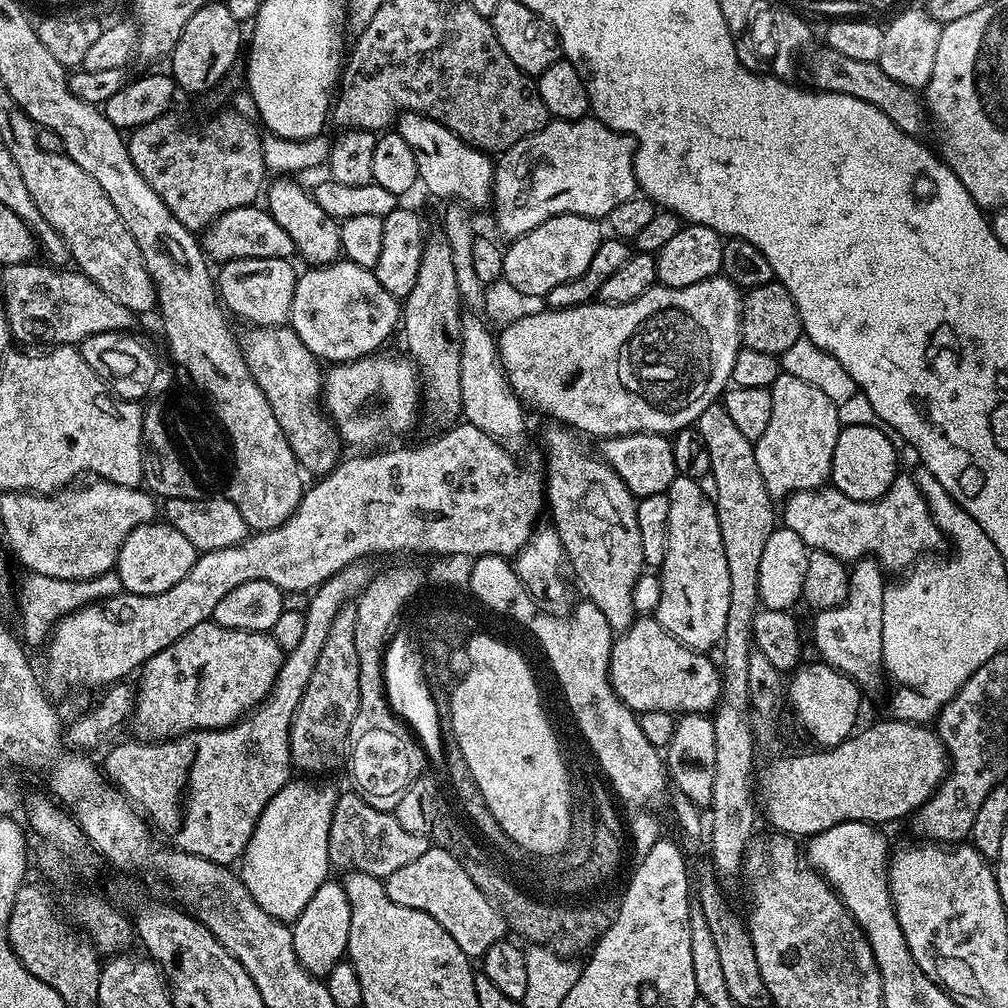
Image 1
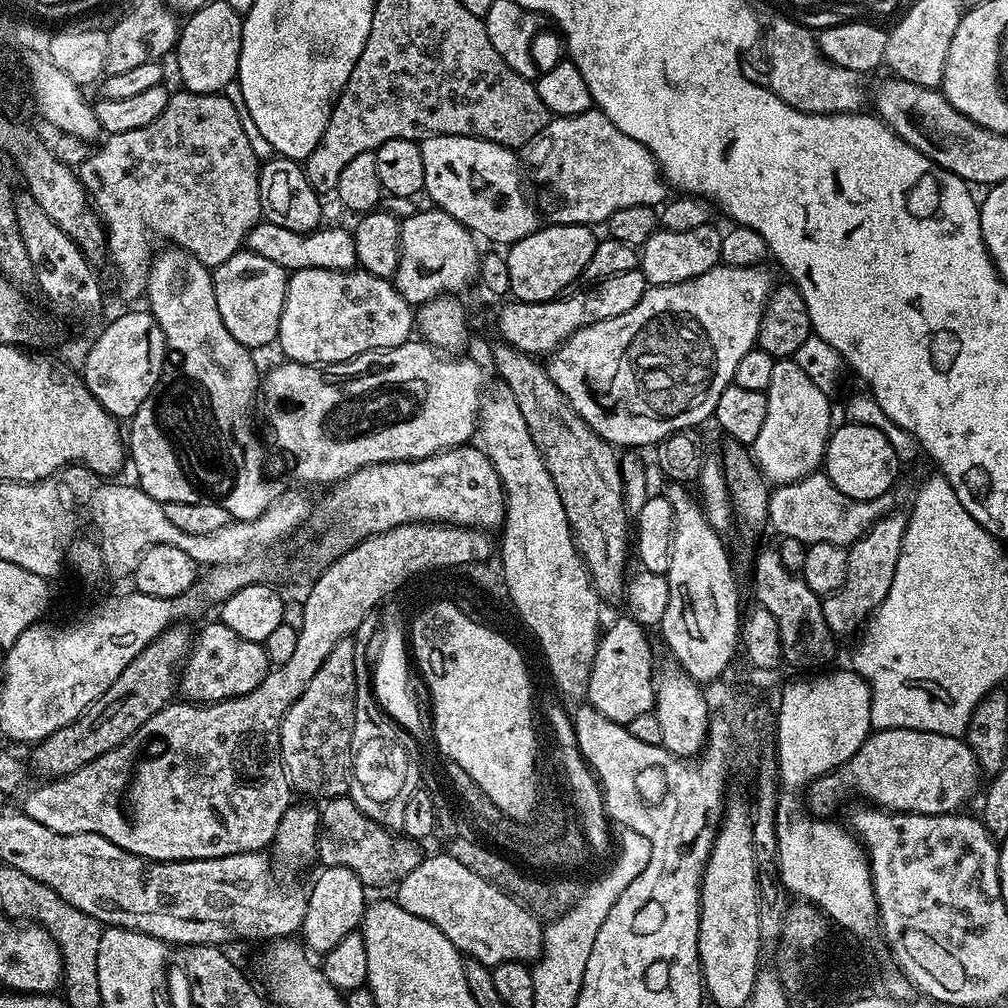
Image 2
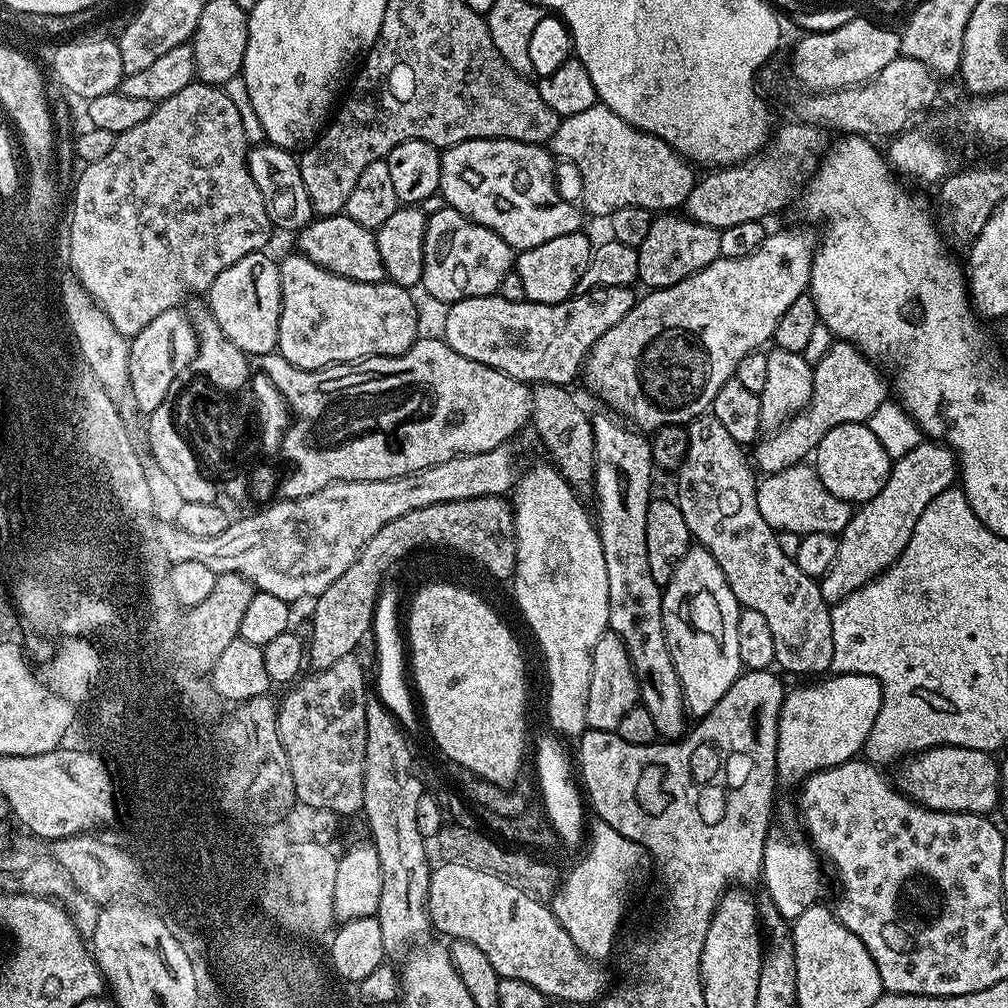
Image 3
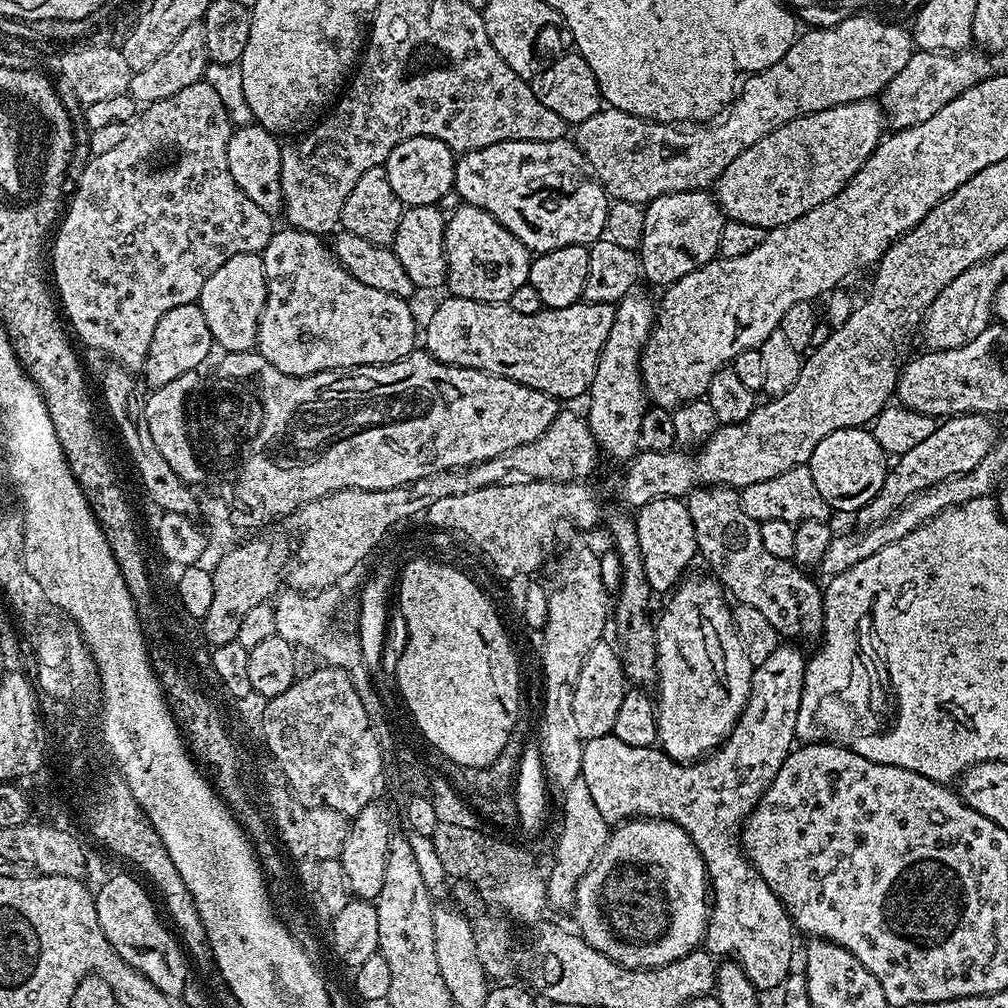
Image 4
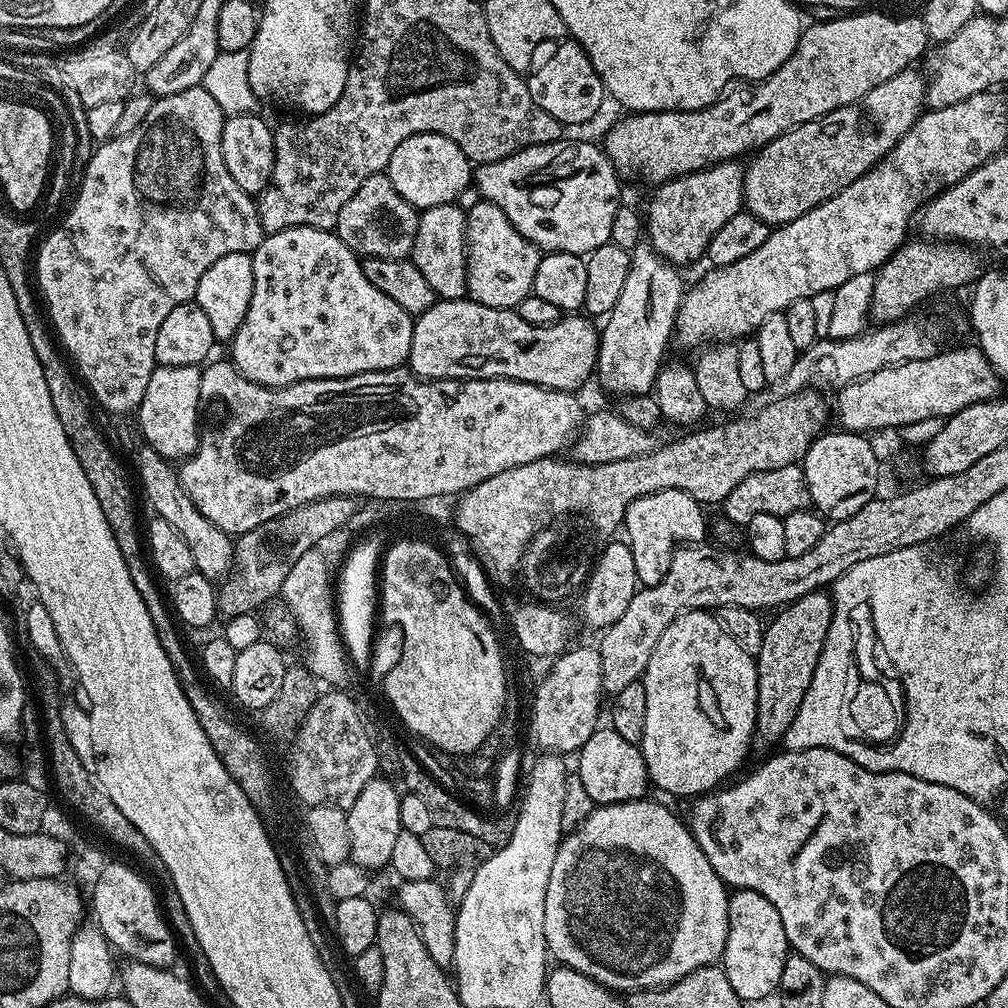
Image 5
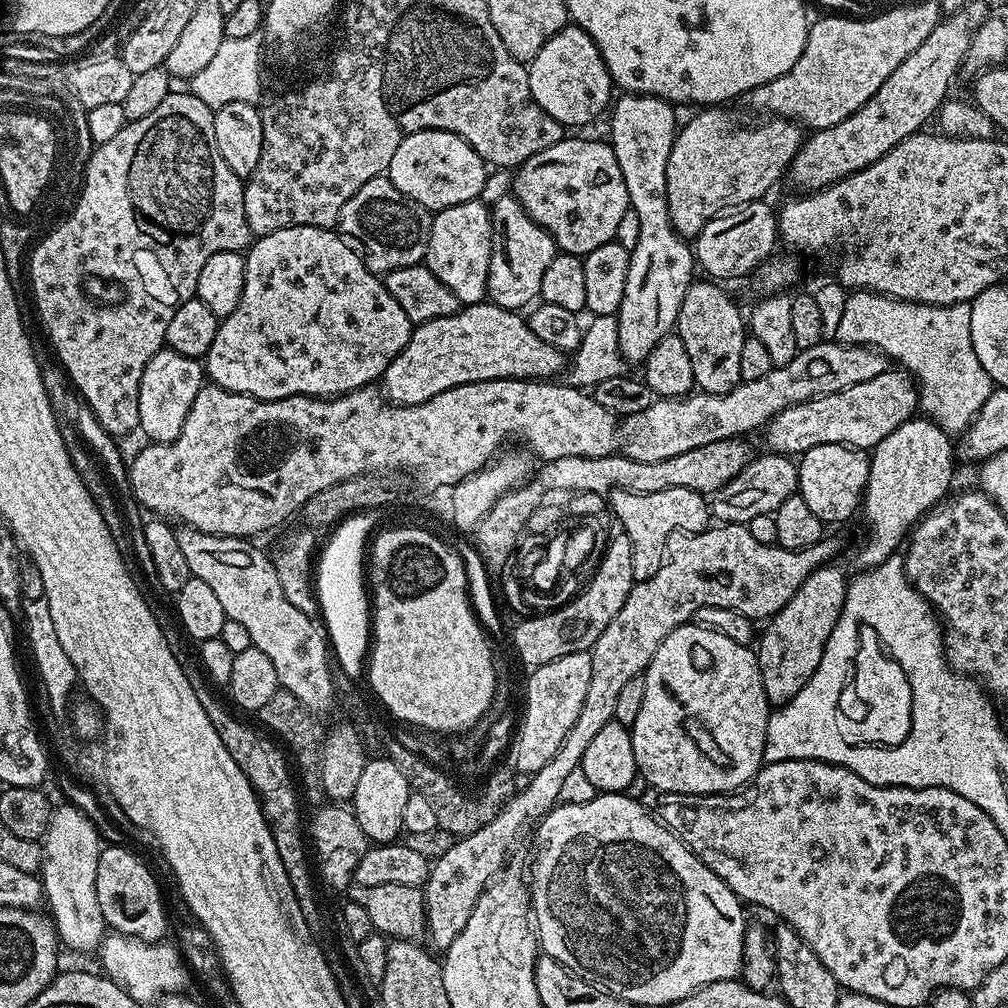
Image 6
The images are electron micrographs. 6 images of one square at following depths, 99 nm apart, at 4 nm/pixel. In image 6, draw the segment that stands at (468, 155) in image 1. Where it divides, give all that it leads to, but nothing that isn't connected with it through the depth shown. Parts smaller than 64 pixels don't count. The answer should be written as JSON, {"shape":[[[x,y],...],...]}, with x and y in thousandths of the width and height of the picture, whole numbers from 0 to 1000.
{"shape":[[[561,137],[542,145],[511,168],[507,193],[552,238],[553,247],[578,255],[585,248],[611,237],[613,220],[623,207],[621,181],[613,169],[606,142]]]}

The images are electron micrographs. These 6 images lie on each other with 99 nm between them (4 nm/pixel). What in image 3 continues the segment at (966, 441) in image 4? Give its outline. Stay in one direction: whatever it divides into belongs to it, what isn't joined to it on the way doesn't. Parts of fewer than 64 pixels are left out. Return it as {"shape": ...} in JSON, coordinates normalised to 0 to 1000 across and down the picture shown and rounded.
{"shape":[[[916,438],[906,445],[890,451],[885,458],[885,465],[871,490],[846,507],[845,514],[837,527],[832,529],[831,554],[827,562],[813,576],[815,593],[822,601],[838,595],[843,588],[857,579],[868,575],[880,565],[899,546],[915,506],[931,494],[938,485],[945,483],[950,476],[950,452],[936,438]]]}

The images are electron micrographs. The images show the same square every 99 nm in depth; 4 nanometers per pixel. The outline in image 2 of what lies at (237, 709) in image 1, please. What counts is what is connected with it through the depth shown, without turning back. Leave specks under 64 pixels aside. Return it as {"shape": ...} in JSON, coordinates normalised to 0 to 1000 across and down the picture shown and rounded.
{"shape":[[[217,617],[206,619],[197,628],[193,628],[189,644],[177,667],[177,683],[181,688],[184,687],[188,695],[200,698],[213,698],[216,694],[231,694],[240,688],[248,688],[248,685],[252,685],[252,681],[256,681],[260,677],[260,673],[264,673],[264,669],[268,665],[266,650],[262,644],[261,638],[256,635],[245,635],[236,629],[232,629],[232,625],[228,625],[228,621]]]}

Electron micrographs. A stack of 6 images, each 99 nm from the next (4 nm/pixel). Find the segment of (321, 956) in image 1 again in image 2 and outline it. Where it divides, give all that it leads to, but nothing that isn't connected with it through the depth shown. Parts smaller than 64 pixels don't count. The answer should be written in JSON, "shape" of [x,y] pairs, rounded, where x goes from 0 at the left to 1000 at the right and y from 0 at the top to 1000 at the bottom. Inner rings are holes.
{"shape":[[[343,861],[316,862],[317,870],[310,877],[310,885],[305,886],[306,899],[300,922],[300,933],[305,943],[310,946],[320,946],[331,942],[343,927],[358,920],[363,900],[363,880],[354,871],[351,864]],[[302,929],[302,930],[301,930]],[[314,944],[314,945],[313,945]]]}

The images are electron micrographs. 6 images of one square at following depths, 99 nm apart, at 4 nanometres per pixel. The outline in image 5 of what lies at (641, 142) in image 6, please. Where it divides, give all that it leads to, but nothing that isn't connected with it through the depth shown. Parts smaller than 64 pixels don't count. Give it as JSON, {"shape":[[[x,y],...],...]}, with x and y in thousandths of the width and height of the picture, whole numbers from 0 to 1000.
{"shape":[[[637,240],[627,247],[625,272],[621,272],[621,281],[617,284],[617,292],[613,300],[609,300],[609,308],[603,311],[595,329],[595,345],[591,348],[590,376],[603,389],[615,389],[624,393],[642,393],[651,384],[651,373],[660,360],[659,348],[663,345],[663,337],[668,336],[671,323],[671,313],[675,300],[679,297],[681,282],[675,279],[672,263],[664,262],[647,247],[647,243]]]}

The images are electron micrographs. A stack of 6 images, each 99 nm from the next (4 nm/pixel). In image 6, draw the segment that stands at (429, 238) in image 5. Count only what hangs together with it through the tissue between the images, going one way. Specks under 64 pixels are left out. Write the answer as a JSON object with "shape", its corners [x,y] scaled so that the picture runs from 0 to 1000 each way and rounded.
{"shape":[[[475,196],[466,200],[458,200],[454,204],[440,206],[429,215],[427,240],[420,256],[420,261],[429,269],[431,276],[438,280],[451,294],[457,303],[477,301],[484,292],[484,272],[486,270],[486,256],[488,255],[488,212],[485,203]]]}

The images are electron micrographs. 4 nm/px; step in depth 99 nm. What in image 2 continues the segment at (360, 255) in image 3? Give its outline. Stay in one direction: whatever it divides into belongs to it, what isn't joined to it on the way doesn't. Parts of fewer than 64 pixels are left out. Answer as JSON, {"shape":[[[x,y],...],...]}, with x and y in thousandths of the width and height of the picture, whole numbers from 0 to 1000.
{"shape":[[[259,220],[253,222],[248,228],[244,246],[245,249],[256,252],[260,256],[268,256],[268,260],[280,264],[287,272],[305,266],[348,270],[355,262],[351,248],[351,236],[344,225],[341,227],[318,224],[312,230],[293,230],[284,228],[284,224]]]}

